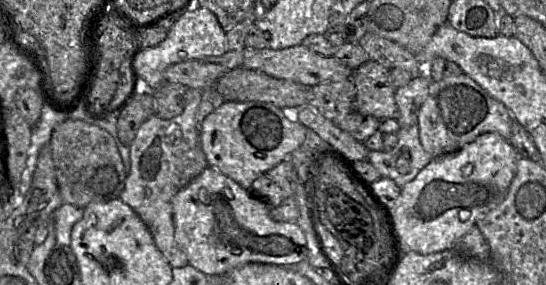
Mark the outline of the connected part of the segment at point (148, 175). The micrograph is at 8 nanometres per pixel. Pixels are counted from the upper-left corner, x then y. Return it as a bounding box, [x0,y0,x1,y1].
[119,89,208,268]

